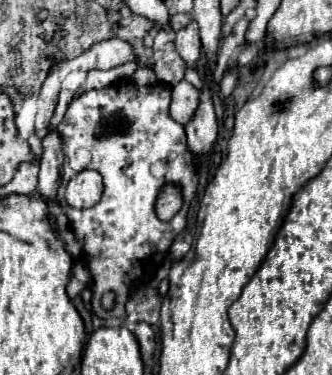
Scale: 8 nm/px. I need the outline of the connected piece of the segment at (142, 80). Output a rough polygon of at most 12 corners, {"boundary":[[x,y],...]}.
{"boundary":[[137,68],[131,80],[137,86],[155,84],[151,68]]}

